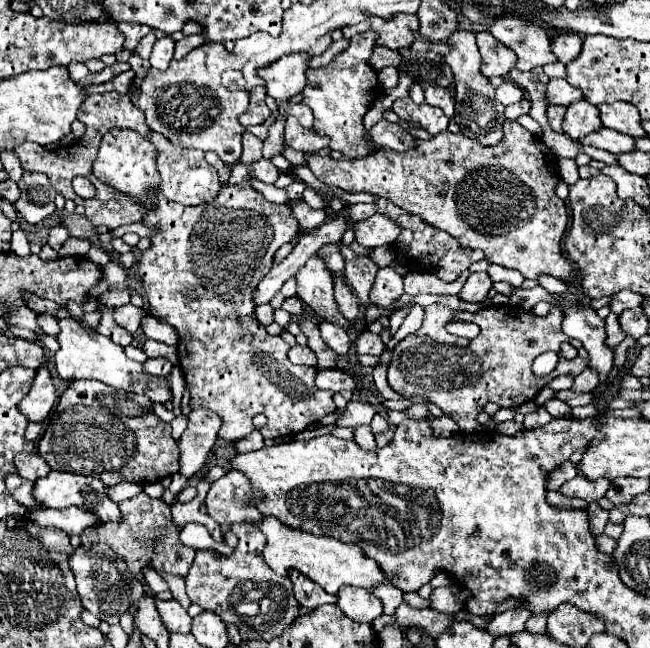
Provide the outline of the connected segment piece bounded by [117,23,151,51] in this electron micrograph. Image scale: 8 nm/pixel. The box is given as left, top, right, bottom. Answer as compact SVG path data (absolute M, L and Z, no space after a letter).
M117 23L117 29L125 35L123 47L129 49L129 51L133 51L139 45L141 37L145 37L151 31L151 27L145 27L145 25L139 25L139 23Z

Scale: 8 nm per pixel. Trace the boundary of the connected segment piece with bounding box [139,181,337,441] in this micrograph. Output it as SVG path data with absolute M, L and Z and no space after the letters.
M247 181L223 185L219 195L203 205L187 207L159 197L157 203L149 203L149 207L151 209L145 213L143 223L159 227L159 233L151 237L153 247L145 251L139 261L143 289L147 293L151 313L177 329L179 363L185 379L191 383L191 405L209 407L221 417L221 429L217 435L227 441L241 439L255 429L253 417L261 413L267 417L267 425L261 427L261 435L265 439L279 439L297 435L333 413L337 409L333 393L315 387L317 369L293 365L287 357L289 345L281 337L267 335L265 327L255 321L255 307L249 303L253 287L257 287L261 275L271 269L275 251L299 233L297 219L293 219L289 207L267 201Z

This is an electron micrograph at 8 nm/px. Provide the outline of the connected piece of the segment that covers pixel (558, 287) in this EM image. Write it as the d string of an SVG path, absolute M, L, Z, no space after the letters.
M543 275L543 277L539 279L539 285L541 285L545 291L549 291L549 293L563 293L563 291L567 289L567 285L565 285L563 281L553 279L551 275Z

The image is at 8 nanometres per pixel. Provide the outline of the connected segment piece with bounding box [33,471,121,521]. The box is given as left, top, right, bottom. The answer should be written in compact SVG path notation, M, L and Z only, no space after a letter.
M51 471L47 477L41 477L35 483L33 497L51 509L65 509L71 505L77 505L81 509L95 511L101 521L109 519L121 519L121 513L117 511L117 505L109 501L105 495L105 485L99 483L99 479L75 475L75 473L61 473Z

